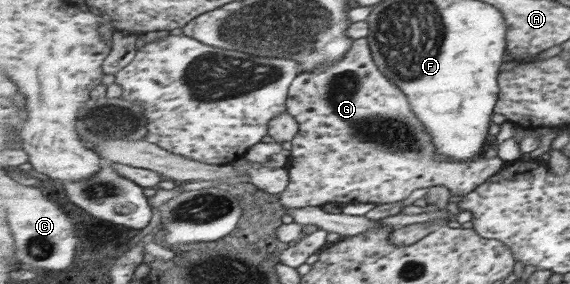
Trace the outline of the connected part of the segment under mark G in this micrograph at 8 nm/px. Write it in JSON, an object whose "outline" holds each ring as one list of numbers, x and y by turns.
{"outline":[[368,38,357,39,348,55,344,59,331,65,322,65,320,68,315,68,314,72,303,72,294,80,293,87,289,92,289,99,287,102,287,111,299,121,298,134,292,140,291,160,288,165,288,172,290,175,290,184,288,188,280,194,280,202,284,208,304,208,304,206,324,206,328,202,333,202,337,205,345,206,348,204,363,204,366,202,372,202,377,204,386,204,390,202,400,202,410,198,410,194,418,188,430,188,430,186,443,185,450,194,458,196,466,196,473,190,476,190,477,186,484,184,491,176,494,176,500,171,505,162,502,158,479,158,476,161,470,162,444,162,436,158,436,146,432,142,432,136,430,132,426,130,426,126,420,122,418,115,414,112,412,106,410,106,410,100,408,96,398,88,396,84,389,77,386,77,381,72,381,68,376,64,373,56,373,50,370,48,370,42]]}

